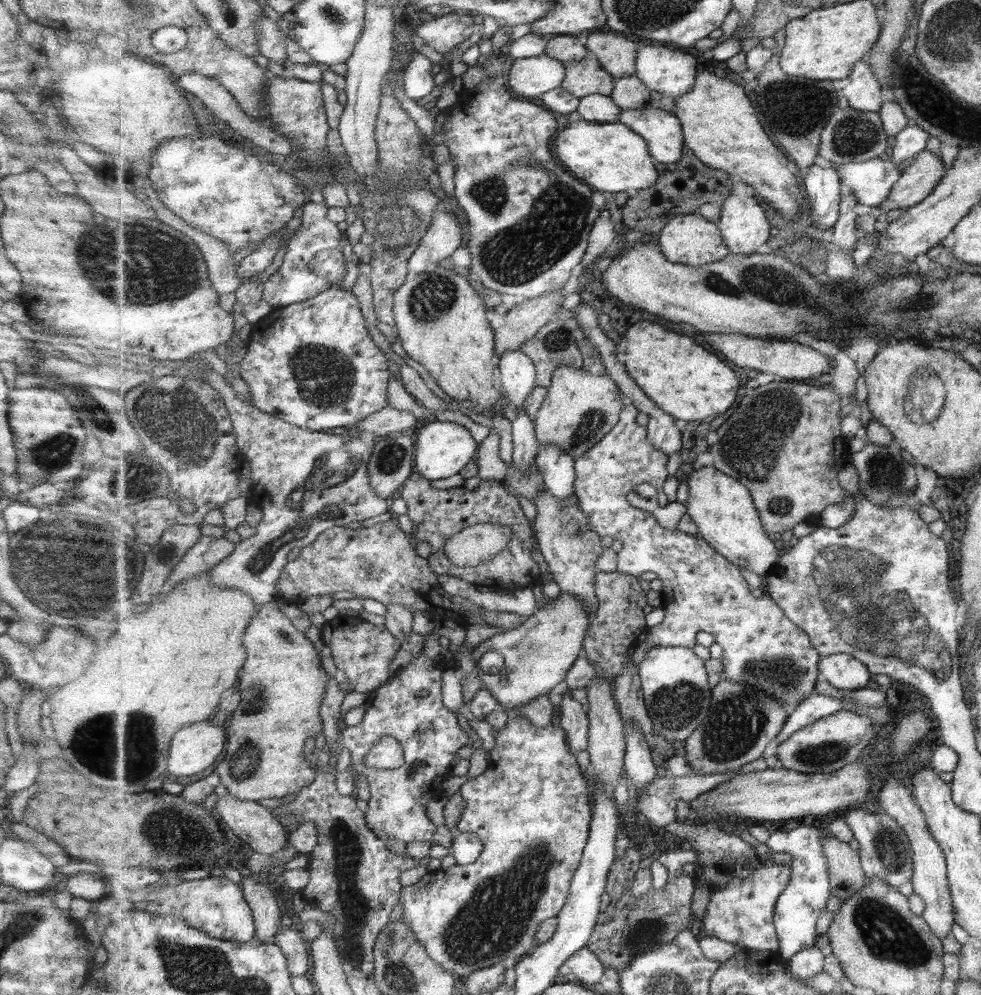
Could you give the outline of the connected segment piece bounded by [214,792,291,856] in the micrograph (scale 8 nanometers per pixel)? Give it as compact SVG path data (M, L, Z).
M229 792L217 798L214 812L224 826L231 828L234 834L245 842L249 851L255 850L265 856L275 856L279 852L285 852L285 846L289 846L291 832L285 829L285 825L274 815L272 809L261 806L258 802L239 800Z

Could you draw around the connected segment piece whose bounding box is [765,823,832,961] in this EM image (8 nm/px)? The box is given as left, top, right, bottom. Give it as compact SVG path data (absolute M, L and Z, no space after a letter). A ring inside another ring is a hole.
M800 823L788 832L772 832L765 843L772 852L788 852L792 855L792 880L781 894L775 910L774 924L780 941L779 956L782 960L790 961L801 950L813 948L817 937L820 936L817 932L817 920L832 894L829 862L825 856L824 845L821 844L821 835L823 830Z

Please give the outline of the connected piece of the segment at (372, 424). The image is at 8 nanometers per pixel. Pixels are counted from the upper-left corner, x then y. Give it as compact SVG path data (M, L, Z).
M386 407L363 420L357 428L359 432L371 432L376 436L402 433L416 424L415 414L397 408Z

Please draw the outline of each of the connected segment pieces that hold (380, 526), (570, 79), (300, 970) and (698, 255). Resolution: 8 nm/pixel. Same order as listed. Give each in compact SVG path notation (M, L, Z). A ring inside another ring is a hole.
M395 517L387 520L387 522L379 522L376 525L371 526L370 528L358 528L355 530L351 530L351 528L347 528L347 526L334 527L329 529L328 531L323 532L318 538L316 542L313 542L310 546L305 547L300 551L298 556L289 561L281 573L279 581L277 581L277 590L279 592L279 599L285 598L285 600L289 600L289 602L295 602L297 604L301 604L306 601L309 597L321 596L321 595L329 595L335 594L335 592L341 592L341 590L346 590L352 592L359 599L372 598L375 599L384 605L389 605L389 603L403 603L403 605L407 605L407 607L411 607L414 611L424 611L426 614L433 614L438 618L453 618L453 616L465 616L465 620L467 623L465 626L469 626L470 624L483 624L484 626L487 622L483 622L483 611L487 611L487 608L483 608L483 606L477 606L477 604L473 604L473 602L469 602L467 598L463 598L461 596L451 596L443 590L443 586L439 584L439 574L431 568L430 562L428 558L422 558L417 554L415 548L411 548L411 544L409 544L409 538L407 538L407 534L401 530L400 526L397 524Z
M594 55L581 61L567 63L566 68L567 74L562 87L575 96L582 99L590 94L613 94L616 78L604 69Z
M285 924L276 937L275 944L288 957L288 968L292 976L310 976L313 964L312 942L306 941L301 932L290 930Z
M698 213L675 216L659 233L658 243L664 255L679 264L688 264L692 267L723 260L730 255L729 247L718 223L706 220Z

